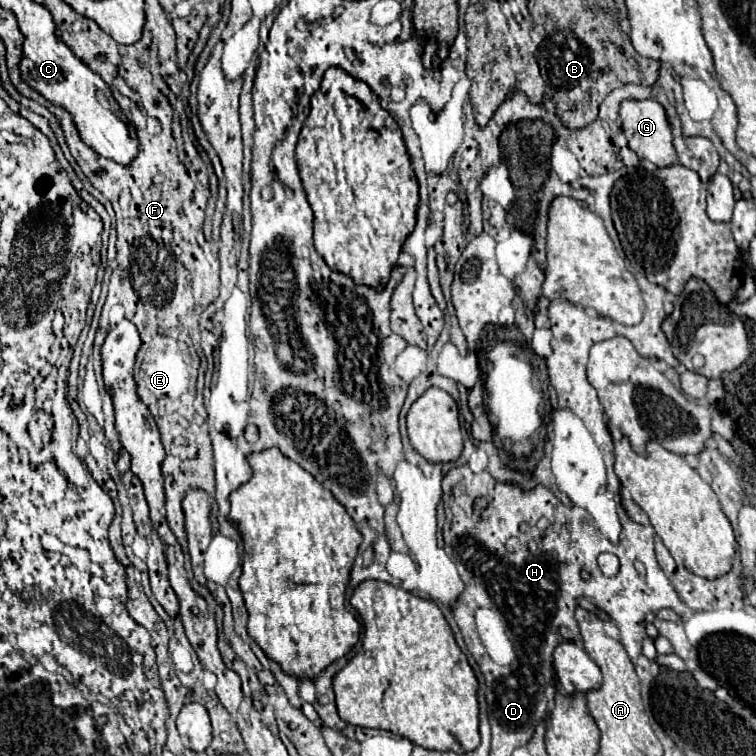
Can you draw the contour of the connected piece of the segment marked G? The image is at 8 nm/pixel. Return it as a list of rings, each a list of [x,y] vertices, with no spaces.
[[[649,98],[649,100],[625,100],[621,104],[619,116],[621,116],[621,130],[627,138],[627,144],[639,158],[649,160],[659,168],[671,166],[677,162],[677,154],[675,154],[675,148],[671,142],[673,140],[671,128],[669,128],[665,110],[657,100],[653,100],[653,98]]]

